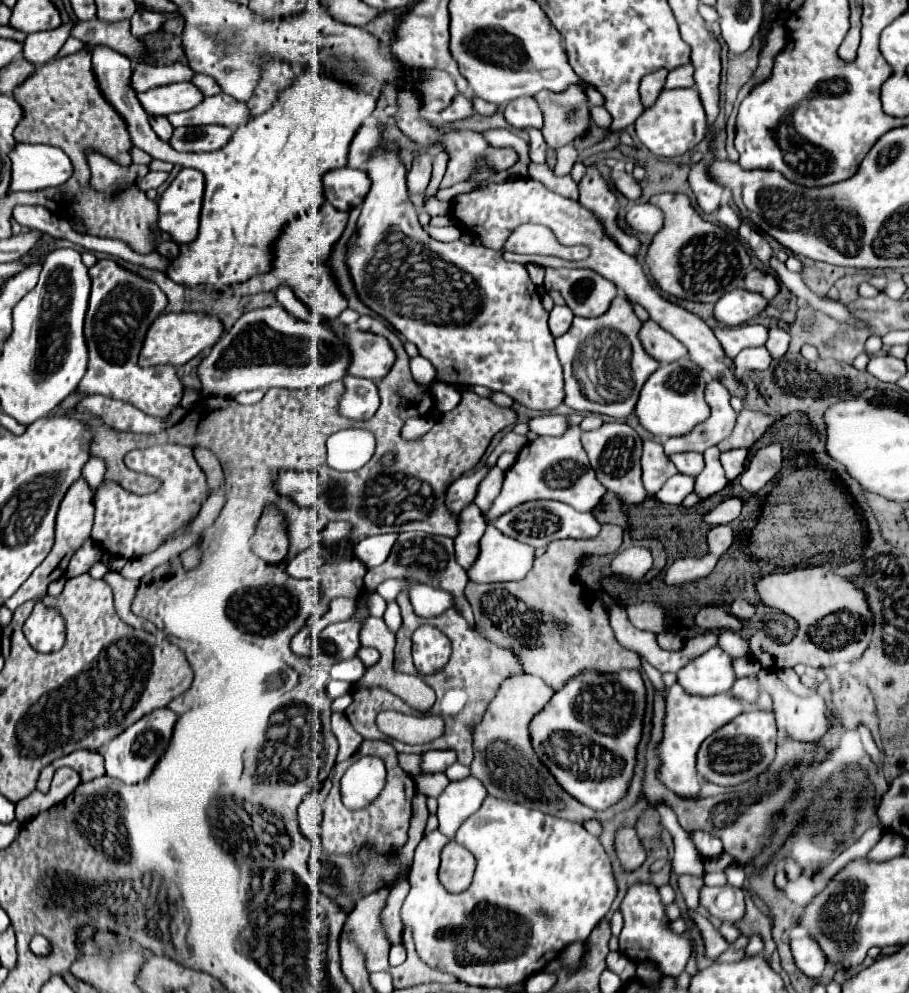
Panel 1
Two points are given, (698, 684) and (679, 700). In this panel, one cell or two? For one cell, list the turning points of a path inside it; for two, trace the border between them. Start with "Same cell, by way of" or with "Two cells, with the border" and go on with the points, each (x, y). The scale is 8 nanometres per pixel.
Two cells, with the border (677, 683), (685, 691), (696, 696), (708, 697), (715, 696), (716, 694), (731, 693)

